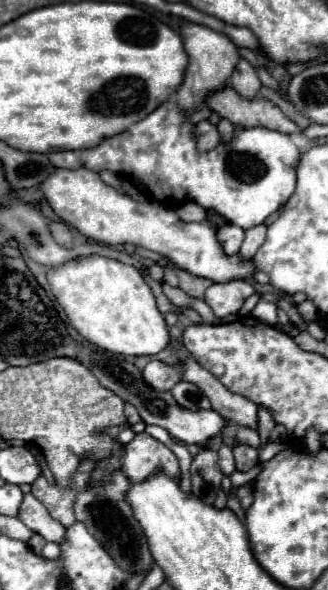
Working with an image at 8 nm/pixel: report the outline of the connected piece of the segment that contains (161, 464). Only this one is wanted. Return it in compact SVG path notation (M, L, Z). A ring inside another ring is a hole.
M145 431L137 433L135 439L125 447L121 471L131 481L143 481L159 469L163 469L169 477L181 479L179 461L175 453L169 447L165 447L161 441L147 435Z

